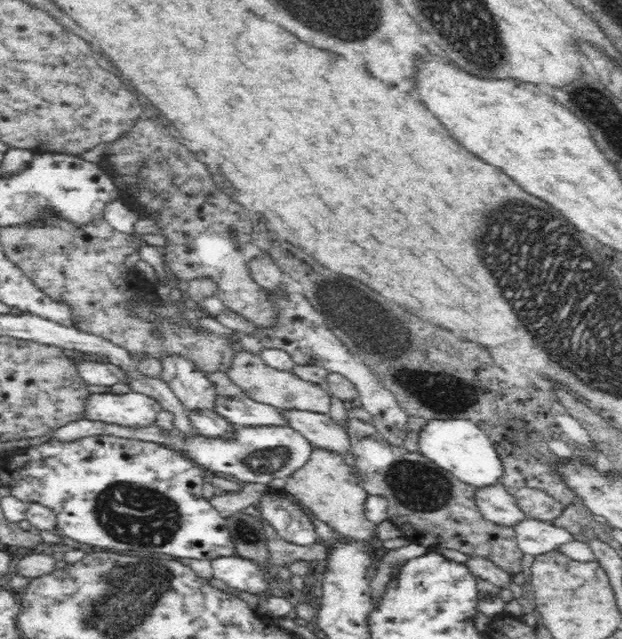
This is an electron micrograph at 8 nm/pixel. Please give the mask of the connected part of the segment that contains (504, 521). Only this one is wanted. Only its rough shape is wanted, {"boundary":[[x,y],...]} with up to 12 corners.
{"boundary":[[504,485],[478,489],[488,525],[514,529],[528,519]]}

